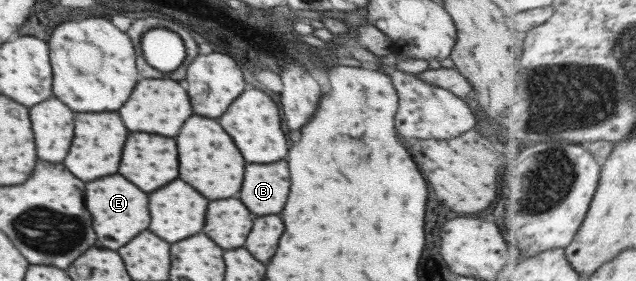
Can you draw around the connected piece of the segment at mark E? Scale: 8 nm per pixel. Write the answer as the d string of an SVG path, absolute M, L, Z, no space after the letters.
M118 174L88 182L84 192L84 208L92 214L96 246L116 250L124 246L130 238L134 238L138 232L146 230L150 220L146 204L148 204L148 194L144 194L142 190L138 190L134 184L130 184Z

